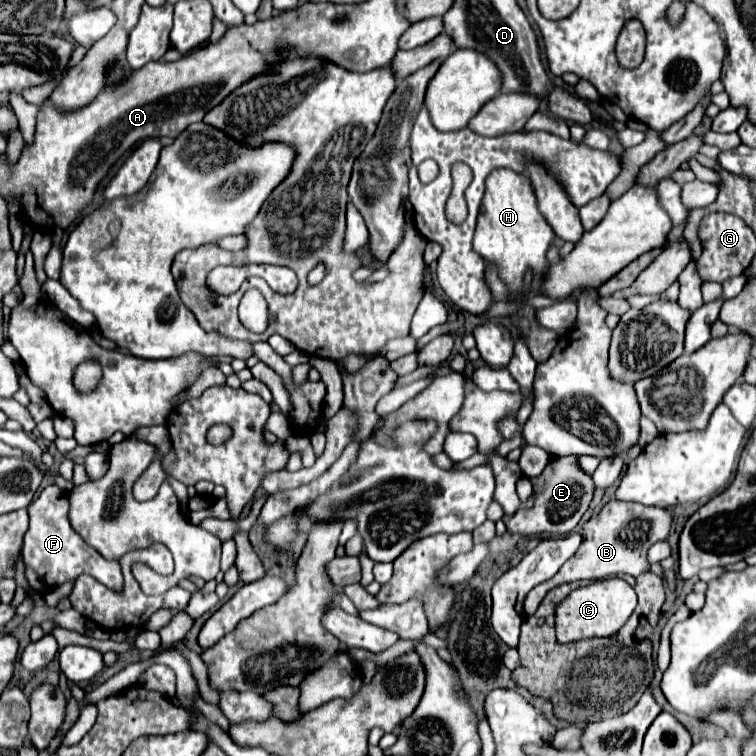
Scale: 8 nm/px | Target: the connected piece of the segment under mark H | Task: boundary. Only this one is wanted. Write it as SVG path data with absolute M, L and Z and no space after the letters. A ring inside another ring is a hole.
M496 169L486 177L486 193L478 213L478 225L474 233L474 249L484 257L486 263L496 263L500 279L512 289L514 301L522 301L524 273L530 267L534 271L532 291L536 293L542 275L548 269L546 251L552 245L554 231L542 219L536 207L536 195L530 179L524 173L512 169Z

